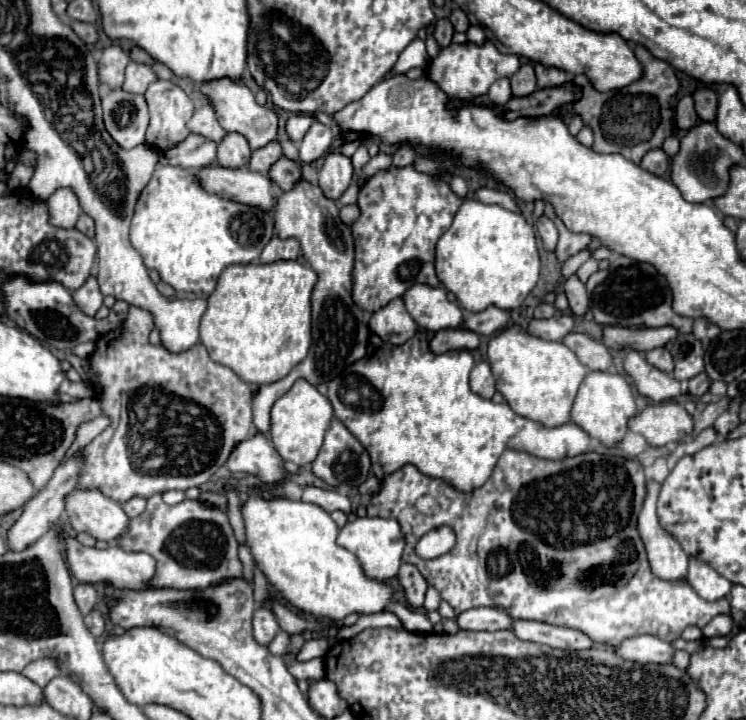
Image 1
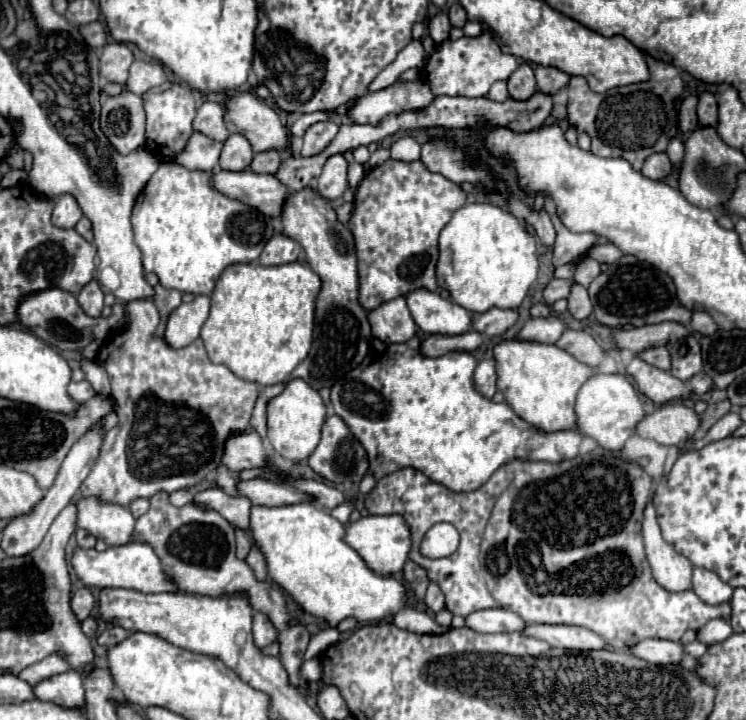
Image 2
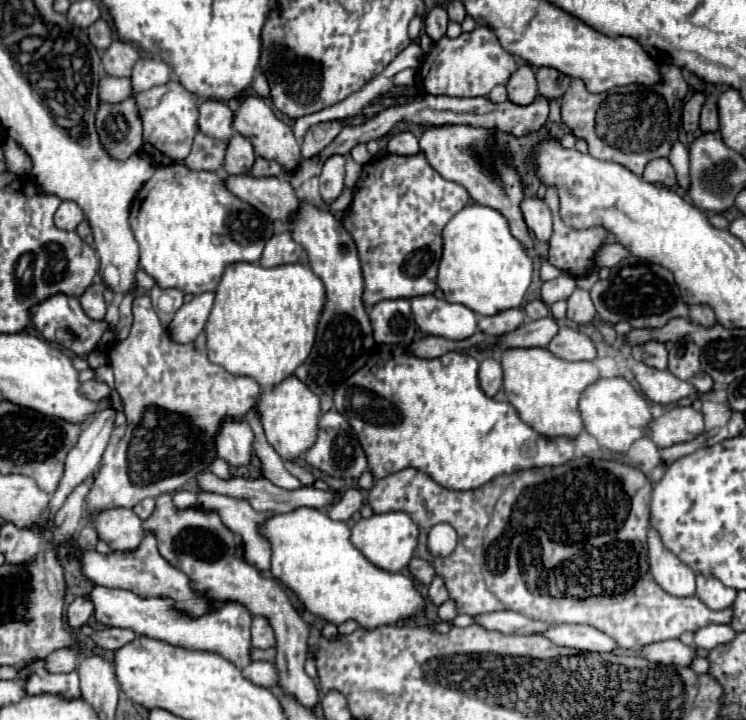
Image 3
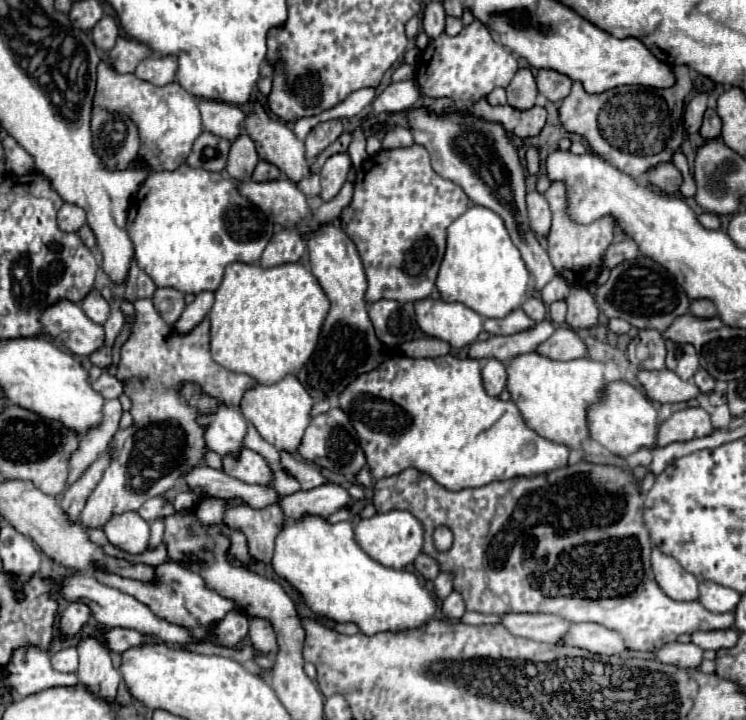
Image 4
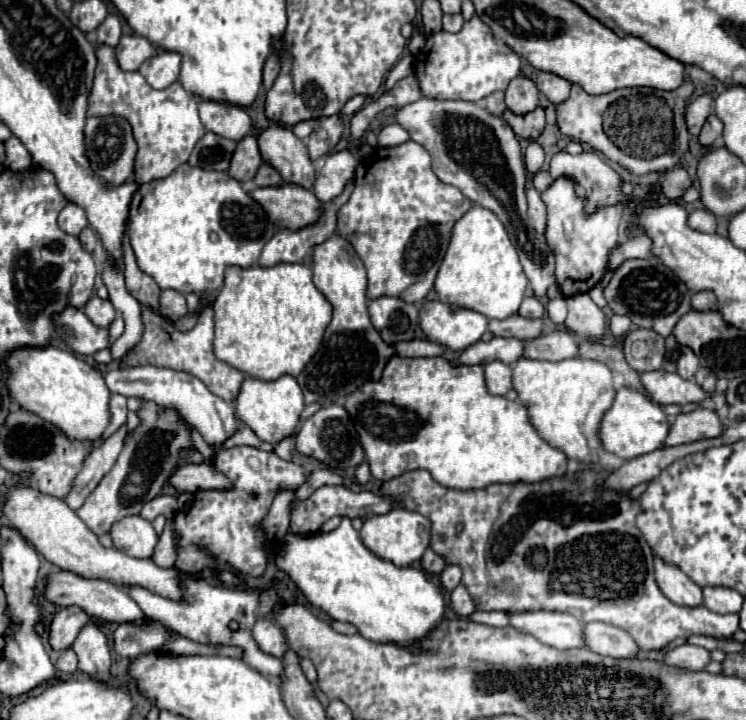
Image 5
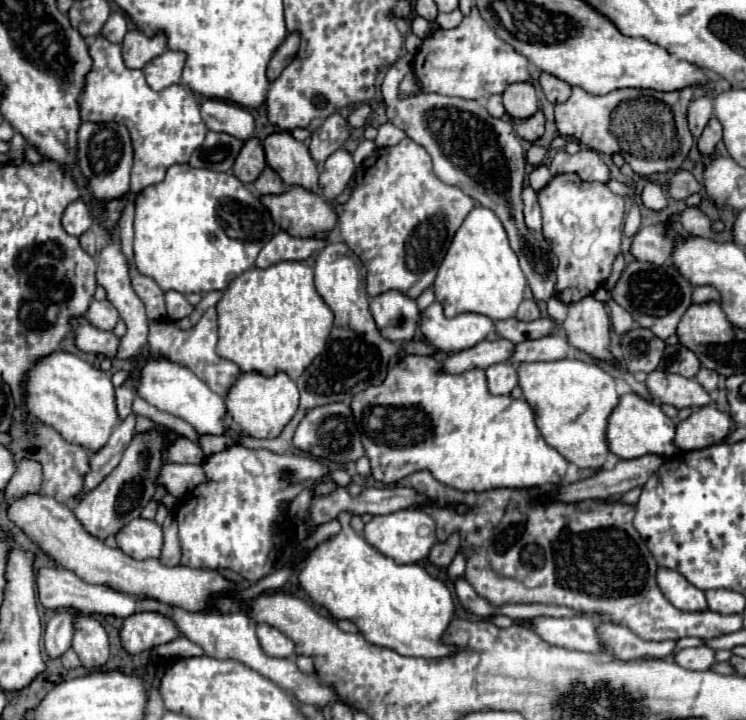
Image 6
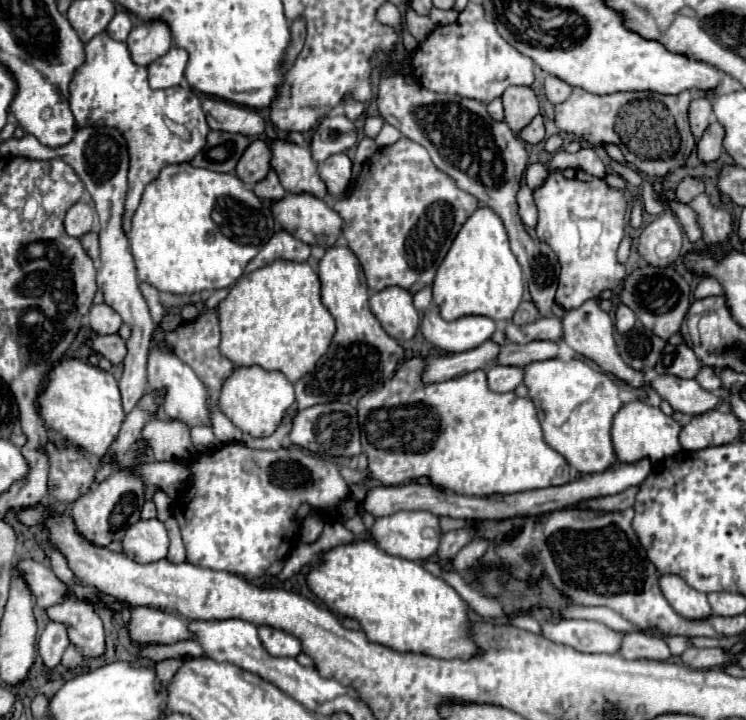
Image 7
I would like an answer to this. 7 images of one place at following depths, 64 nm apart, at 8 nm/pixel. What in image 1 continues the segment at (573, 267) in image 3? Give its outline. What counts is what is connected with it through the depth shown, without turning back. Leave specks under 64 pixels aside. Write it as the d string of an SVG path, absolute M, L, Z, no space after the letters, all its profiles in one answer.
M546 204L546 212L544 212L544 214L556 224L556 228L558 228L558 232L560 232L560 240L558 240L558 246L556 246L556 256L558 256L560 262L564 262L564 260L568 260L570 256L578 254L580 250L588 248L588 244L590 244L590 240L592 240L590 234L574 234L574 232L570 232L570 230L564 226L564 222L556 216L556 212L554 212L554 208L552 208L550 204Z

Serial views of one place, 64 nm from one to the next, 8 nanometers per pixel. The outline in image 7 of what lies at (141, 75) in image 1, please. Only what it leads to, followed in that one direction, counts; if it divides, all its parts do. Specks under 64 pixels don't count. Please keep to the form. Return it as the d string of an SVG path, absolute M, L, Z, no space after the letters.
M170 48L164 56L160 56L148 66L150 88L160 90L182 84L186 64L188 64L188 52L182 48Z

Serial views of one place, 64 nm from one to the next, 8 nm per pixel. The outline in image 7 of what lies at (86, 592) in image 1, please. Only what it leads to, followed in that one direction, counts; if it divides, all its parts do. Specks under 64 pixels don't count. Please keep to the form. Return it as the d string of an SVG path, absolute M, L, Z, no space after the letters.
M48 622L48 626L44 628L44 632L40 636L40 642L38 642L42 662L48 668L58 666L68 644L70 644L70 640L68 640L66 626L62 622Z

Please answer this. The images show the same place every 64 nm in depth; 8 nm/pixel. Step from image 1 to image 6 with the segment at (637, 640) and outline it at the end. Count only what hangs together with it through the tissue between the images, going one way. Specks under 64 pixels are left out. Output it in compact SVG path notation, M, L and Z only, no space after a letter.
M700 646L700 648L684 648L684 650L676 652L674 662L688 670L708 670L716 660L714 660L712 648Z

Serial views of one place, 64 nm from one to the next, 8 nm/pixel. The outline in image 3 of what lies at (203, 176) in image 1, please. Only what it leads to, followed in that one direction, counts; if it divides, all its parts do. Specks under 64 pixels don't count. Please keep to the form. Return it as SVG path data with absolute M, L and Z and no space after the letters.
M236 174L226 176L222 182L234 196L248 202L270 220L288 222L290 214L300 206L294 188L284 178L254 178L250 174Z

